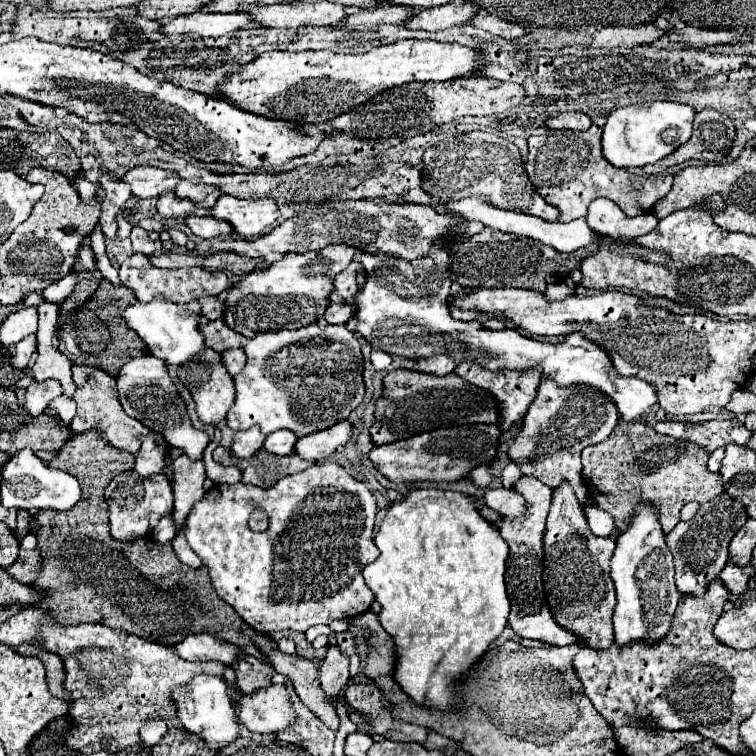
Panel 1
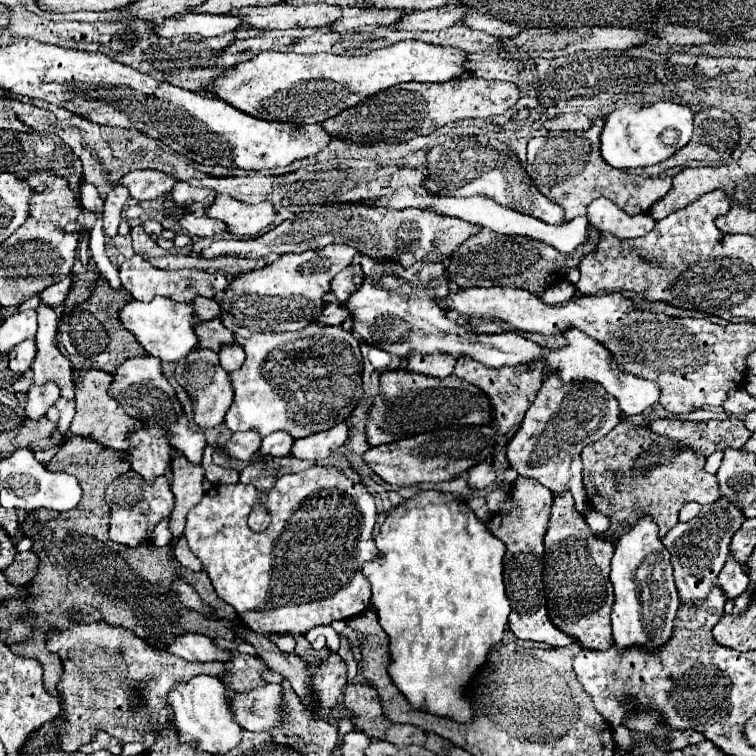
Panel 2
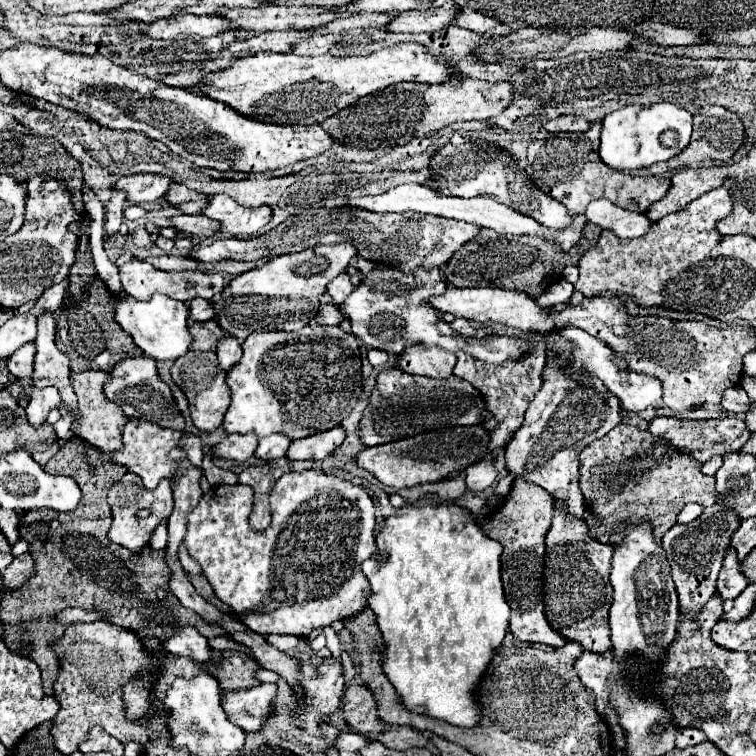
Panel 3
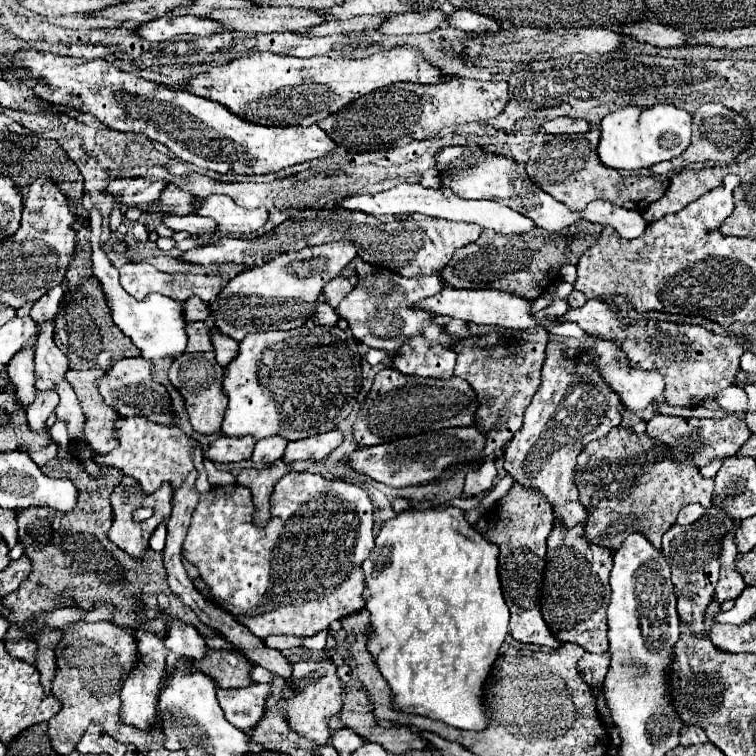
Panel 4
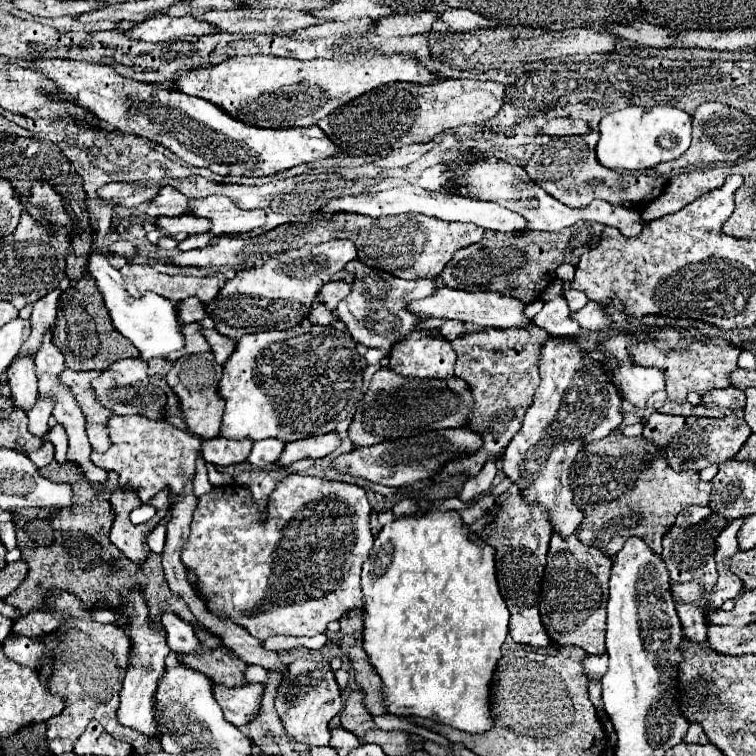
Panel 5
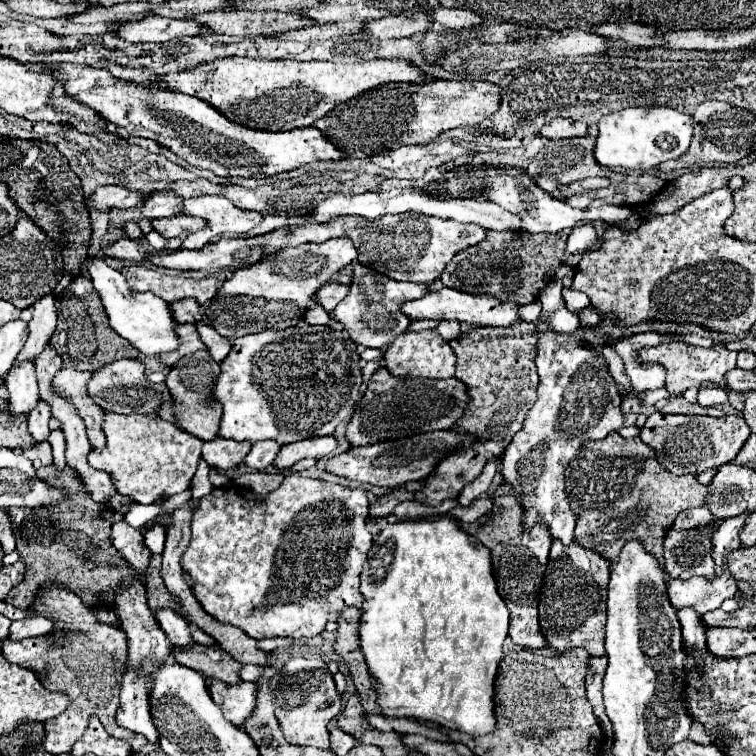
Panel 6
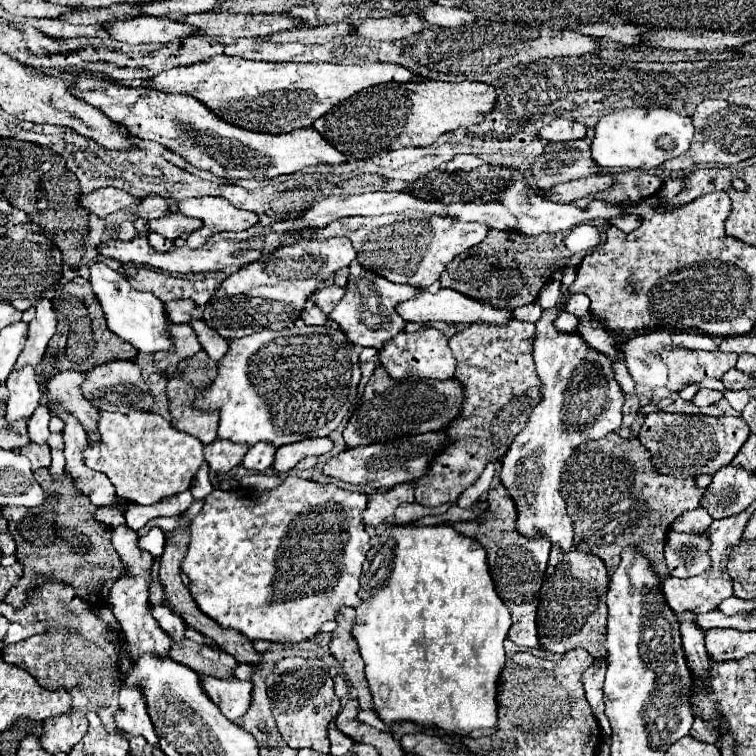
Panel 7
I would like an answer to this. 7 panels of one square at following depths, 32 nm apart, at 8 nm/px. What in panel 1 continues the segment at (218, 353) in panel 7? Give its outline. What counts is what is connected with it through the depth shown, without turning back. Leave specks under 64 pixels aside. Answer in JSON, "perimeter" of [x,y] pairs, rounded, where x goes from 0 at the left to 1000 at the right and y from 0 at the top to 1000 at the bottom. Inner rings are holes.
{"perimeter":[[[304,460],[299,466],[294,466],[294,479],[299,484],[299,489],[310,497],[317,492],[317,487],[323,487],[325,479],[325,468],[320,460]]]}

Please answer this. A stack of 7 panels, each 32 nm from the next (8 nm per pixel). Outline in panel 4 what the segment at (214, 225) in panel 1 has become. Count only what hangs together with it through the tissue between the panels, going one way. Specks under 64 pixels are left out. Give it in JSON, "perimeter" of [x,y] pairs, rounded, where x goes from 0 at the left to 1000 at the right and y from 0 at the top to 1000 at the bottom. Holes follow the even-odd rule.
{"perimeter":[[[217,286],[217,299],[228,307],[249,307],[251,312],[278,312],[283,307],[283,291],[267,286]]]}

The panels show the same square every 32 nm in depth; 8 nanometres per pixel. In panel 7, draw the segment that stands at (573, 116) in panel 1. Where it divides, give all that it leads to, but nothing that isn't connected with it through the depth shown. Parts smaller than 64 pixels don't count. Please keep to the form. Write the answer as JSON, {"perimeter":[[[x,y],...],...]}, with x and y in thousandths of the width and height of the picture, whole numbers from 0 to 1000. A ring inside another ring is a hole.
{"perimeter":[[[735,156],[714,172],[714,183],[725,185],[725,188],[765,185],[765,183],[775,183],[775,169],[765,161],[757,161],[749,156]]]}

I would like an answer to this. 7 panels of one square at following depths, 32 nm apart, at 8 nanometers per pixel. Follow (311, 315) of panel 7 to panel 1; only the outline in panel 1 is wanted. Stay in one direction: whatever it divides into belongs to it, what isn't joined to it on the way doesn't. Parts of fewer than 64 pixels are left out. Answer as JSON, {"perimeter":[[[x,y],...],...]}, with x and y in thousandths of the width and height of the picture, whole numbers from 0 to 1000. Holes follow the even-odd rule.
{"perimeter":[[[437,402],[426,421],[434,429],[458,429],[460,421],[466,421],[466,418],[468,418],[468,413],[466,413],[463,402]]]}

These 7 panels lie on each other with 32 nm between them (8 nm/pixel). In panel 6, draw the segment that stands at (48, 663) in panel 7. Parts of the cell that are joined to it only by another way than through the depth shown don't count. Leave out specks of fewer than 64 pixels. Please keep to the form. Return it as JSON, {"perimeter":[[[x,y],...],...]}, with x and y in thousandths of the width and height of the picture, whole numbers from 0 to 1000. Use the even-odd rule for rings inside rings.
{"perimeter":[[[77,772],[50,780],[45,799],[29,807],[29,820],[42,812],[71,820],[71,833],[63,836],[61,841],[30,845],[22,853],[17,853],[17,848],[5,847],[3,865],[11,876],[42,886],[58,910],[71,915],[87,915],[93,921],[93,939],[58,955],[61,968],[56,979],[58,992],[66,997],[93,995],[98,981],[108,976],[119,944],[127,944],[132,950],[143,971],[164,976],[167,981],[177,981],[183,971],[161,966],[151,952],[169,865],[164,836],[159,831],[148,831],[147,827],[130,823],[124,810],[95,780]],[[98,836],[108,841],[97,841]]]}

